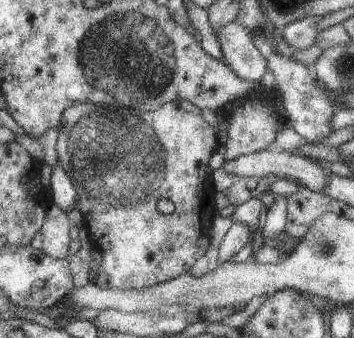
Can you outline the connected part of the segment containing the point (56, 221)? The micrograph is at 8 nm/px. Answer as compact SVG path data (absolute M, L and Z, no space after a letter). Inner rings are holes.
M55 204L49 205L41 230L43 235L42 250L47 256L59 259L70 258L69 228L72 225L73 222L67 217L65 211Z

